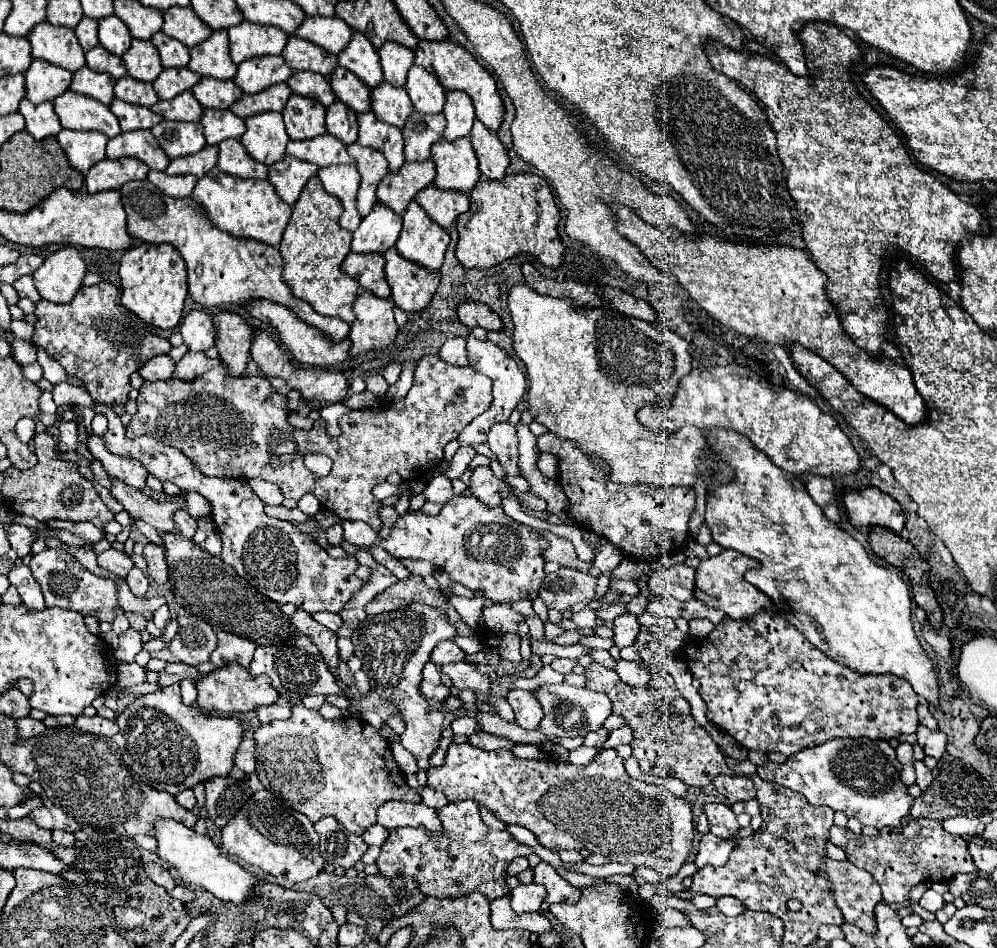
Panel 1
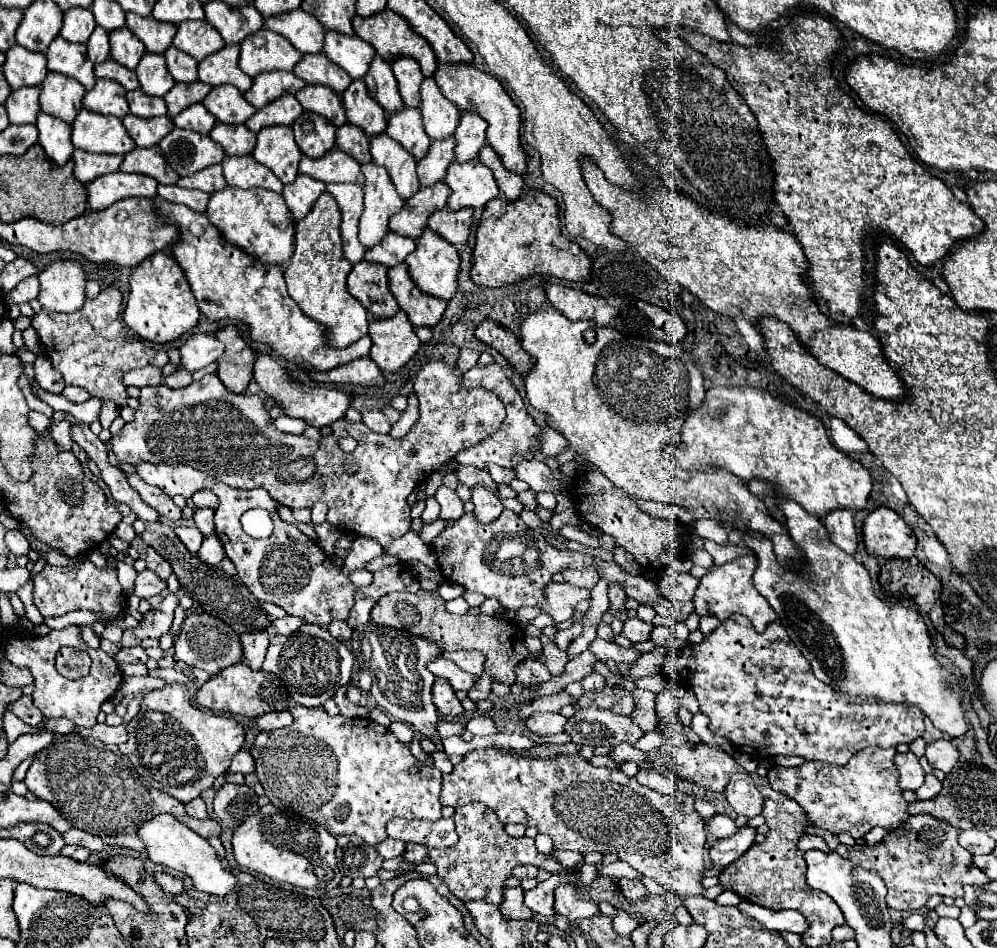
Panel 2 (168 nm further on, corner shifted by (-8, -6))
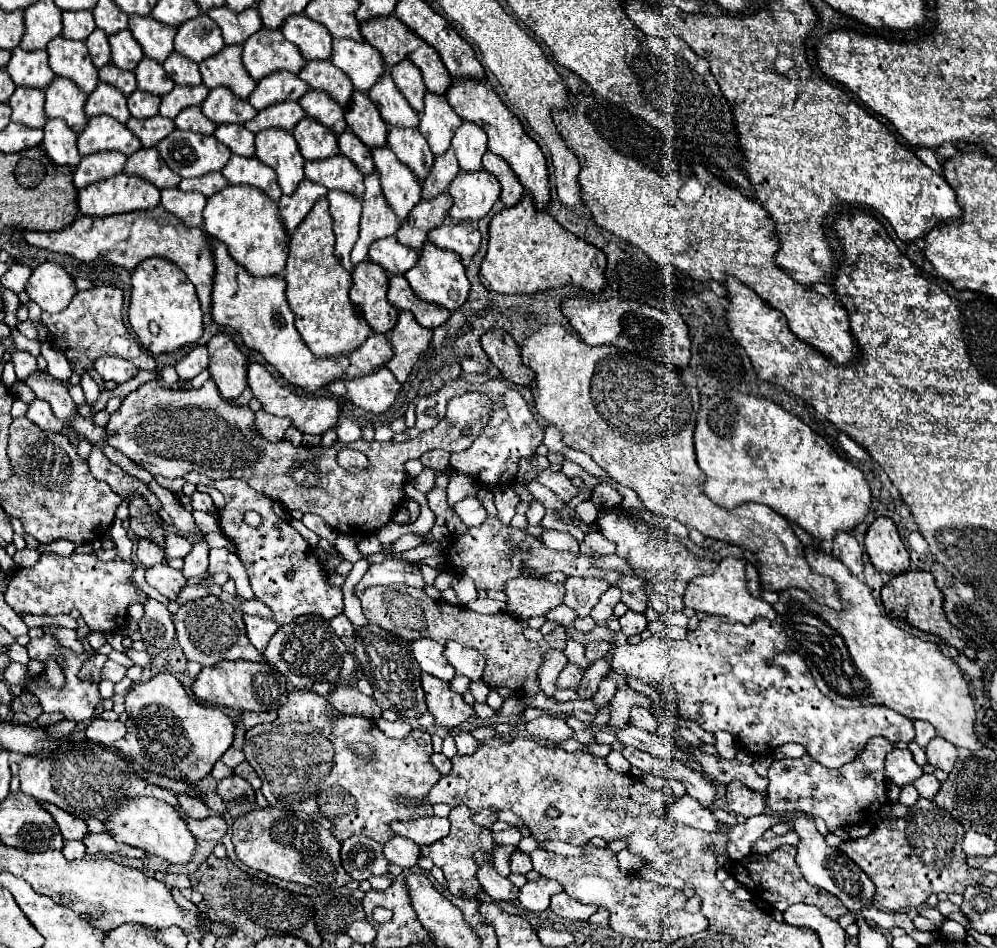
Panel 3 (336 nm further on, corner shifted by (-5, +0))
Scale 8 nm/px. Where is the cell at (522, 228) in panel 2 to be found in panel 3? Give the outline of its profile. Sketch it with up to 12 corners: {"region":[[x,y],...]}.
{"region":[[525,192],[489,222],[481,284],[601,292],[605,254]]}

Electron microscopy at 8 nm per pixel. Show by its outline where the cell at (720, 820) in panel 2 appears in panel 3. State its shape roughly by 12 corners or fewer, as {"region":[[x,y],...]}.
{"region":[[675,798],[669,814],[697,830],[715,832],[715,814],[695,798]]}

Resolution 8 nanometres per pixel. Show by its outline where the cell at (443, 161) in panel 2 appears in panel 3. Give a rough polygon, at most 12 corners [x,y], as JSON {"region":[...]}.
{"region":[[453,148],[433,160],[423,182],[423,198],[445,192],[459,172]]}

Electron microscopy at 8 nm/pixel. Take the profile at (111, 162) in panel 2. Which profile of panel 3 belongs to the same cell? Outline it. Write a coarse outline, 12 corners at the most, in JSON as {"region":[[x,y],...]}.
{"region":[[89,154],[73,172],[85,188],[123,170],[125,154]]}

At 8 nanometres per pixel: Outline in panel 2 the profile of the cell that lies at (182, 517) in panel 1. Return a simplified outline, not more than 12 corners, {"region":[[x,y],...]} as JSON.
{"region":[[176,526],[176,536],[196,554],[204,536],[198,528]]}

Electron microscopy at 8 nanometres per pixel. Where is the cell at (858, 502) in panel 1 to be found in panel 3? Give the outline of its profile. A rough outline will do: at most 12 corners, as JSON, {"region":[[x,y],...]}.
{"region":[[875,518],[865,534],[873,566],[909,570],[909,552],[891,518]]}

